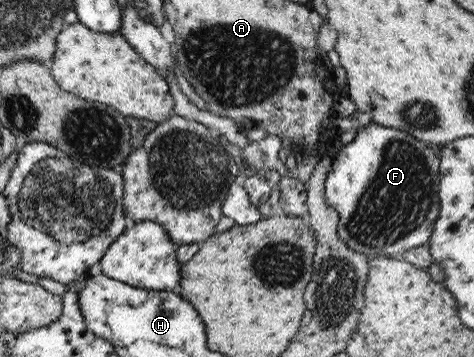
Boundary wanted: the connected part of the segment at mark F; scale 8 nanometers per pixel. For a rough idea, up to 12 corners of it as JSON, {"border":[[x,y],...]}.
{"border":[[365,122],[323,181],[367,257],[427,245],[439,158]]}

